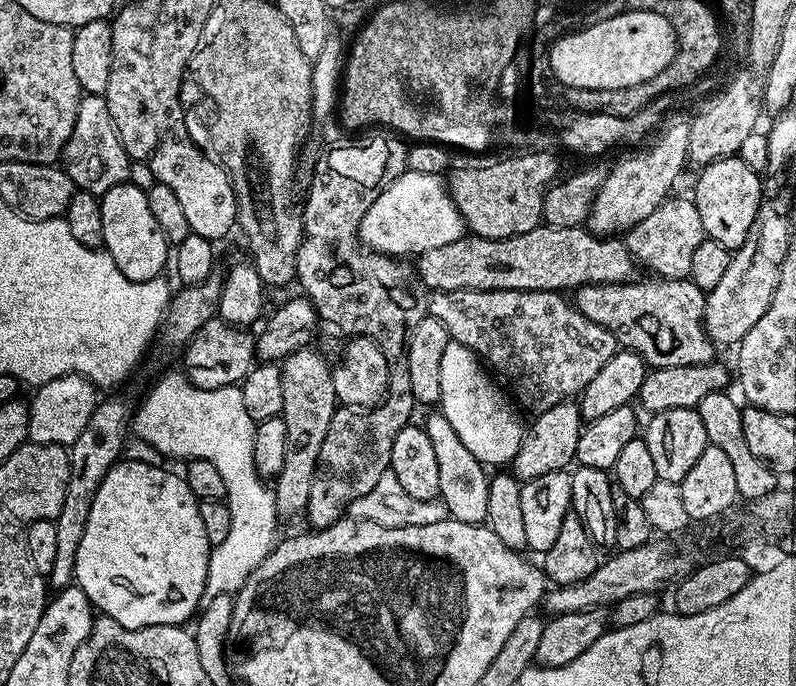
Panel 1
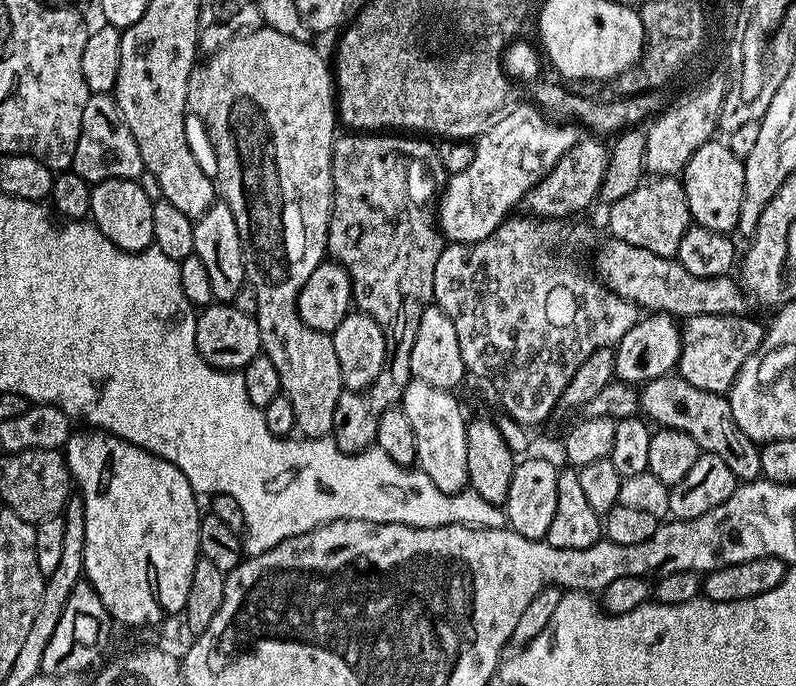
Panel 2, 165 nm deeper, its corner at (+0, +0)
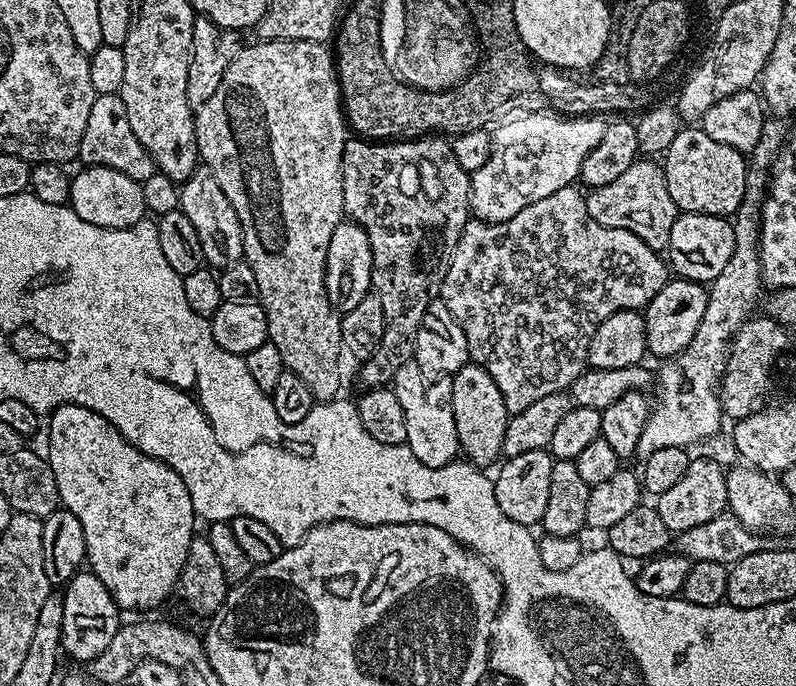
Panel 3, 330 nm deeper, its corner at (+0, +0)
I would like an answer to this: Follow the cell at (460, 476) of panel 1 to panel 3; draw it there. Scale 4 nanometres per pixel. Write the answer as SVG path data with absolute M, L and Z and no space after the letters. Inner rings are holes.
M413 362L398 370L398 374L392 379L391 387L398 402L402 402L402 414L406 414L407 446L414 458L431 468L441 468L457 459L460 443L458 430L454 426L451 379L440 378L430 383L429 377Z

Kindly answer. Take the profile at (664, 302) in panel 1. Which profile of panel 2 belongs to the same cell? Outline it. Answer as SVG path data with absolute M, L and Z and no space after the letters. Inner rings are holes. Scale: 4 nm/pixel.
M698 314L687 317L682 324L682 350L678 375L690 386L698 386L698 390L727 393L731 388L738 370L742 370L742 362L758 350L764 337L765 325L751 320L751 315L723 316L722 314Z

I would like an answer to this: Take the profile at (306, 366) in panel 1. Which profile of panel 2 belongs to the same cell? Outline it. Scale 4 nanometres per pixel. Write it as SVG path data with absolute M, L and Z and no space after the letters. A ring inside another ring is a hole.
M261 26L254 32L236 34L232 41L221 52L216 52L208 60L208 65L193 68L188 79L188 112L196 115L204 123L208 131L208 140L212 143L212 152L216 155L216 172L214 179L218 185L219 195L223 203L230 206L234 214L234 222L238 222L238 234L242 238L244 247L244 274L249 285L257 291L258 310L255 314L260 346L263 355L274 362L280 379L280 391L294 406L294 422L296 432L301 437L317 440L319 436L331 437L334 426L334 406L338 406L338 398L342 391L340 371L338 370L338 357L334 354L334 342L331 335L319 332L302 322L298 314L296 299L302 286L306 286L306 278L314 274L319 264L325 263L328 250L328 223L332 217L332 195L334 194L334 178L332 177L332 147L338 139L336 124L338 125L338 97L334 91L334 72L326 61L320 57L316 48L311 48L308 40L295 40L289 36L278 34L278 30Z

